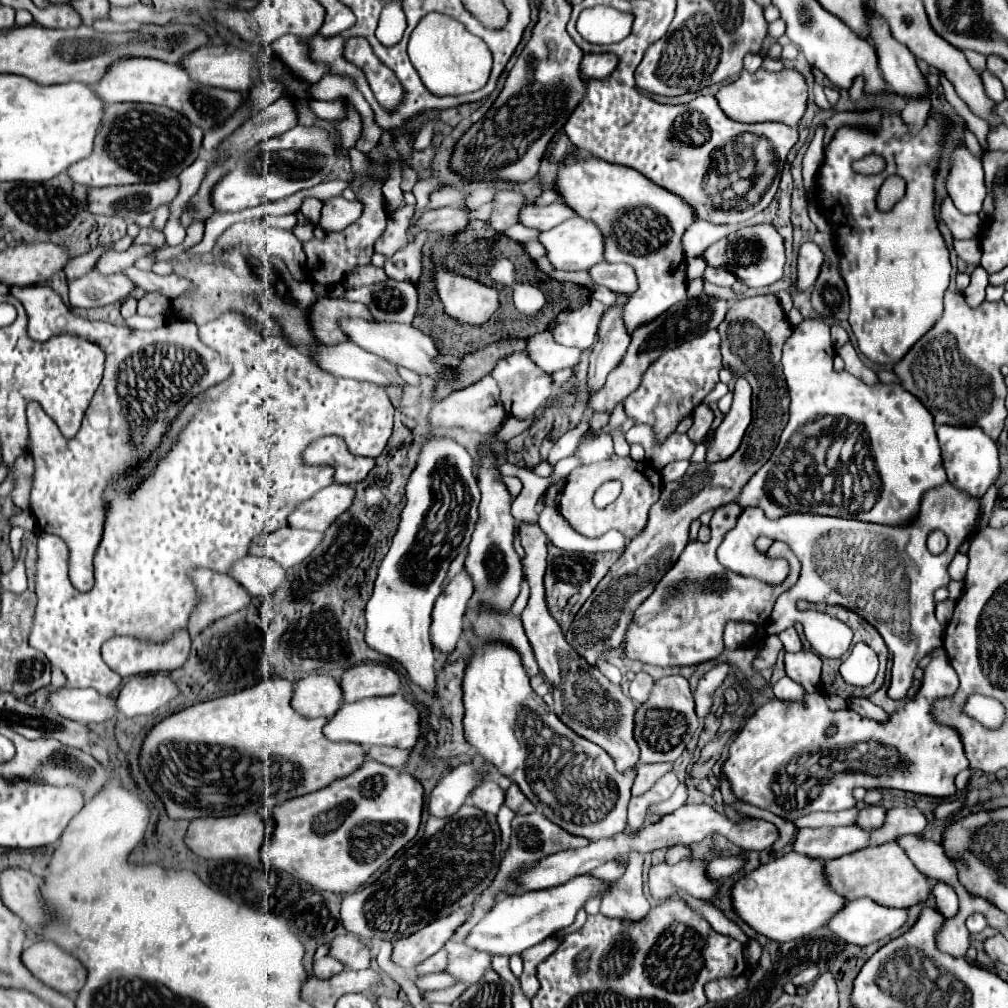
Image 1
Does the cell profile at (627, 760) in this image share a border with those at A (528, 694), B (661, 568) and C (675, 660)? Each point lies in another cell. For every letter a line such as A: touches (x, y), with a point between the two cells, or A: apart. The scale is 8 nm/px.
A: touches (591, 741)
B: touches (576, 651)
C: apart

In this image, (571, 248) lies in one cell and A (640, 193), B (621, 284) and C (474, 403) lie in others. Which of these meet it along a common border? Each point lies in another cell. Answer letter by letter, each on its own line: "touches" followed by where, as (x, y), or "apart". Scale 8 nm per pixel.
A: touches (598, 230)
B: touches (595, 264)
C: apart

